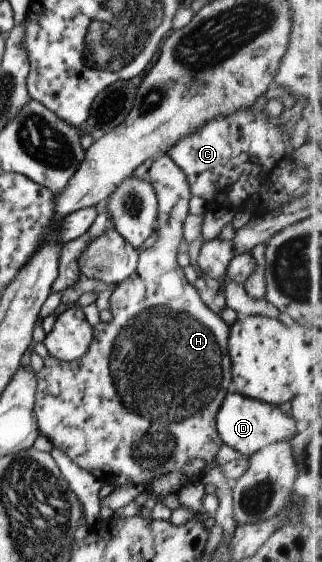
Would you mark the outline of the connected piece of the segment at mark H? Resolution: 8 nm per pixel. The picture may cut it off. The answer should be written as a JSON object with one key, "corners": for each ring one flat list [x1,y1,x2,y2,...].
{"corners":[[164,154,161,158,154,160,148,168,146,180,153,189,157,201,157,214,155,221,158,226,155,228,156,242,139,252,137,266,134,273,130,274,125,280,116,284,108,309,112,313,112,320,108,323,92,325,92,339,88,349,79,360,64,362,47,356,43,358,43,368,35,374,36,393,33,401,33,412,37,430,40,435,47,437,52,447,62,450,69,460,72,460,80,469,86,470,96,481,99,481,106,489,111,489,124,484,149,485,152,480,159,478,164,473,178,470,187,477,189,481,197,482,199,471,214,460,216,451,221,446,220,438,215,430,215,415,219,405,225,398,228,390,231,389,231,363,227,354,227,326,217,315,216,310,208,308,200,300,197,291,188,284,184,278,183,269,176,263,177,253,182,246,181,227,188,215,188,201,191,198,189,187,182,172,172,160]]}

